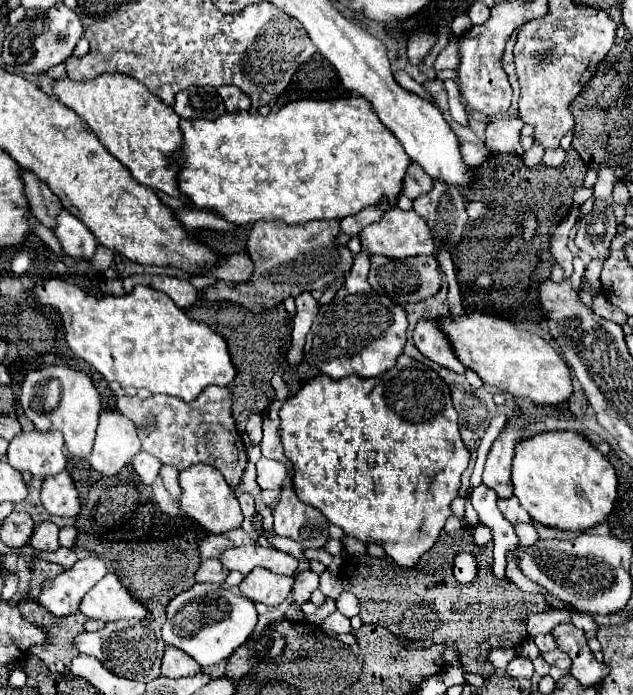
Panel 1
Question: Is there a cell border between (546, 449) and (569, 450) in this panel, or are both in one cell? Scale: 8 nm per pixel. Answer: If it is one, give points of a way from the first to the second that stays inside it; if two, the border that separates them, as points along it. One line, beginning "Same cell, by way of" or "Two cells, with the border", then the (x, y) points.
Same cell, by way of (557, 442)

